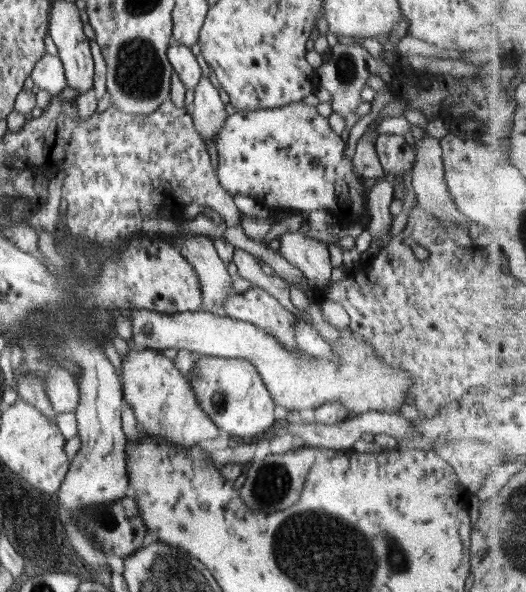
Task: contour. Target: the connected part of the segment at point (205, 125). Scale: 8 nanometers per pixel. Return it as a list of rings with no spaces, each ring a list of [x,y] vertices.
[[[205,75],[200,78],[194,89],[195,98],[188,112],[193,119],[197,133],[203,137],[204,143],[211,141],[215,145],[215,139],[227,119],[225,104],[219,97],[219,91]]]

